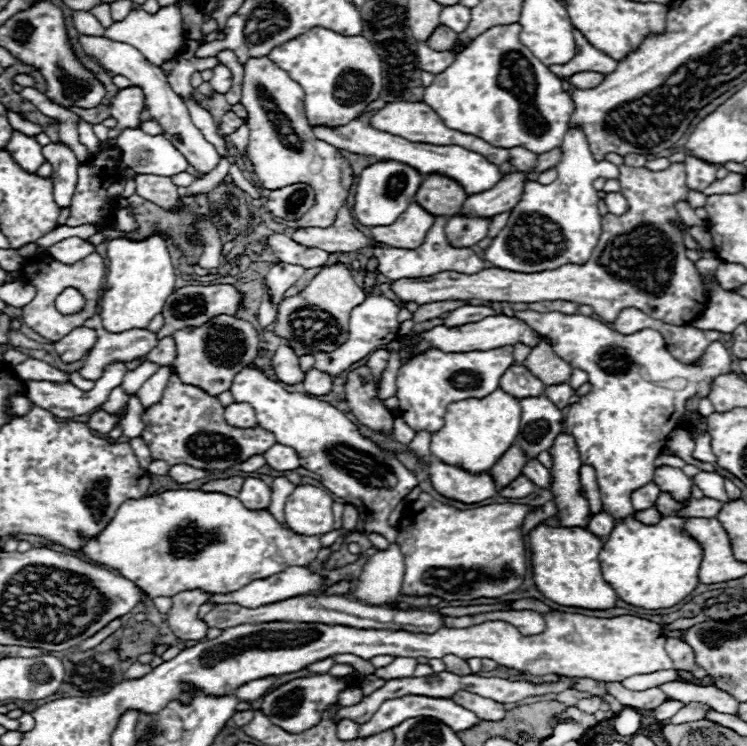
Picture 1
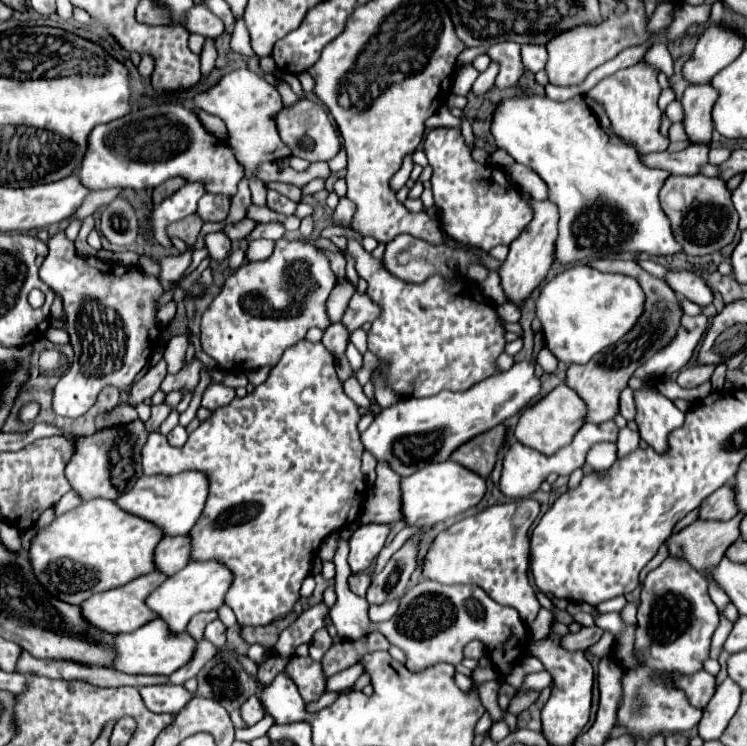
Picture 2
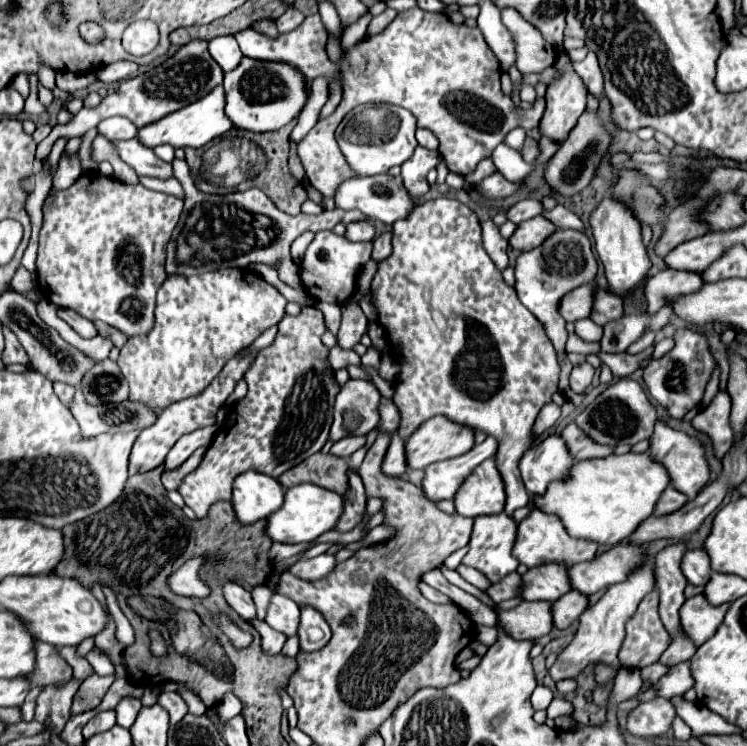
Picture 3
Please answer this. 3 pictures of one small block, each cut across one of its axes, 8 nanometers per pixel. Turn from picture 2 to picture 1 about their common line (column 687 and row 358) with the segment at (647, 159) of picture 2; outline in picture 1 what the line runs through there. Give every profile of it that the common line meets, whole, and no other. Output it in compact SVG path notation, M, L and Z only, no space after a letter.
M172 338L160 340L160 344L152 352L148 352L146 358L150 362L154 362L154 364L160 364L160 366L172 366L174 360L176 360L176 344L174 344L174 340Z

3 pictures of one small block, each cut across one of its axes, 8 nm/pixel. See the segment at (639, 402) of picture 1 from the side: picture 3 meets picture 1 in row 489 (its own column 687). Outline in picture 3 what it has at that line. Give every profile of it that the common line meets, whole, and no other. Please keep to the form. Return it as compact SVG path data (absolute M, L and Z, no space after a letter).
M698 594L694 598L688 598L682 608L682 630L690 640L694 640L694 646L700 648L710 636L714 636L716 628L722 624L726 616L728 604L712 606L708 600L704 600L704 594Z

